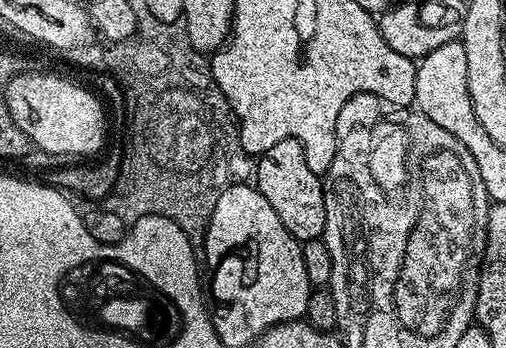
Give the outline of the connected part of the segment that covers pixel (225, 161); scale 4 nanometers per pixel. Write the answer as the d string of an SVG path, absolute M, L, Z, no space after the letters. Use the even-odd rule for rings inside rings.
M151 16L145 19L145 22L144 19L137 21L136 33L127 42L105 45L105 50L92 62L96 69L93 71L105 70L116 77L114 82L122 95L127 124L132 128L128 155L120 159L120 166L128 166L128 174L132 174L132 186L128 186L128 190L112 190L103 199L102 206L114 212L114 216L122 216L126 224L151 214L169 218L182 228L193 248L200 248L204 245L204 233L218 196L231 186L245 185L253 177L254 162L242 148L236 116L214 80L209 59L190 44L188 31L174 22L163 22Z

